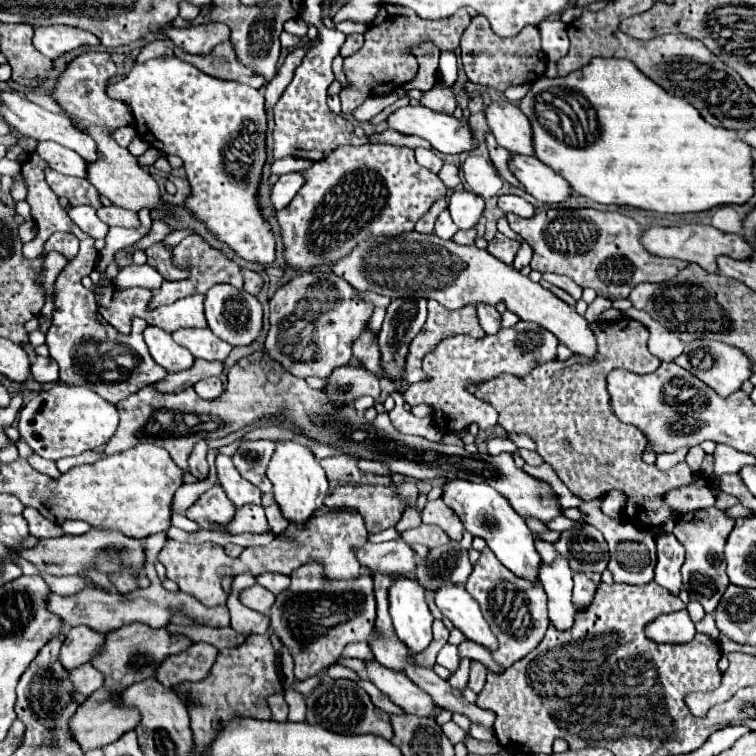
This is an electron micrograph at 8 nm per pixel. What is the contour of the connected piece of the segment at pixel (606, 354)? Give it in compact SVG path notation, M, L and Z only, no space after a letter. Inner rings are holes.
M628 316L616 322L592 322L590 330L598 342L598 352L592 360L574 354L564 362L550 360L538 364L520 378L502 374L480 384L468 384L468 390L498 410L498 424L506 432L530 434L538 444L538 454L554 468L574 496L590 502L612 490L620 490L626 502L634 502L638 512L648 514L652 528L664 526L676 516L676 512L664 504L666 492L692 484L694 470L686 462L666 472L660 472L654 464L644 464L642 452L648 446L646 436L632 424L618 420L612 412L608 392L602 392L602 388L606 388L606 372L626 368L634 374L650 374L658 370L660 360L646 348L646 326Z

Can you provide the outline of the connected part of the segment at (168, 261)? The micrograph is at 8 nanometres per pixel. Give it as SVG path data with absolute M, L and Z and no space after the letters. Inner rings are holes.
M154 244L154 246L146 248L146 256L148 256L148 264L154 266L162 274L164 280L184 280L184 278L188 278L188 270L174 264L172 250L166 248L164 244Z

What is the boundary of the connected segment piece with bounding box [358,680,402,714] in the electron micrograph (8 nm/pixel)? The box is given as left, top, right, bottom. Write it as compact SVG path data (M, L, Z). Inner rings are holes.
M358 680L358 686L368 692L372 704L378 706L382 712L388 712L388 714L402 714L402 708L398 708L394 702L390 702L390 698L388 698L386 694L382 694L370 680Z

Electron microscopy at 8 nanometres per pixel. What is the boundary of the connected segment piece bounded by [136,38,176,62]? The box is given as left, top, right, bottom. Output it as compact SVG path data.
M156 40L156 42L150 42L148 46L144 46L140 50L140 56L136 58L136 62L146 62L150 58L160 58L160 56L174 56L174 48L176 44L172 40Z

